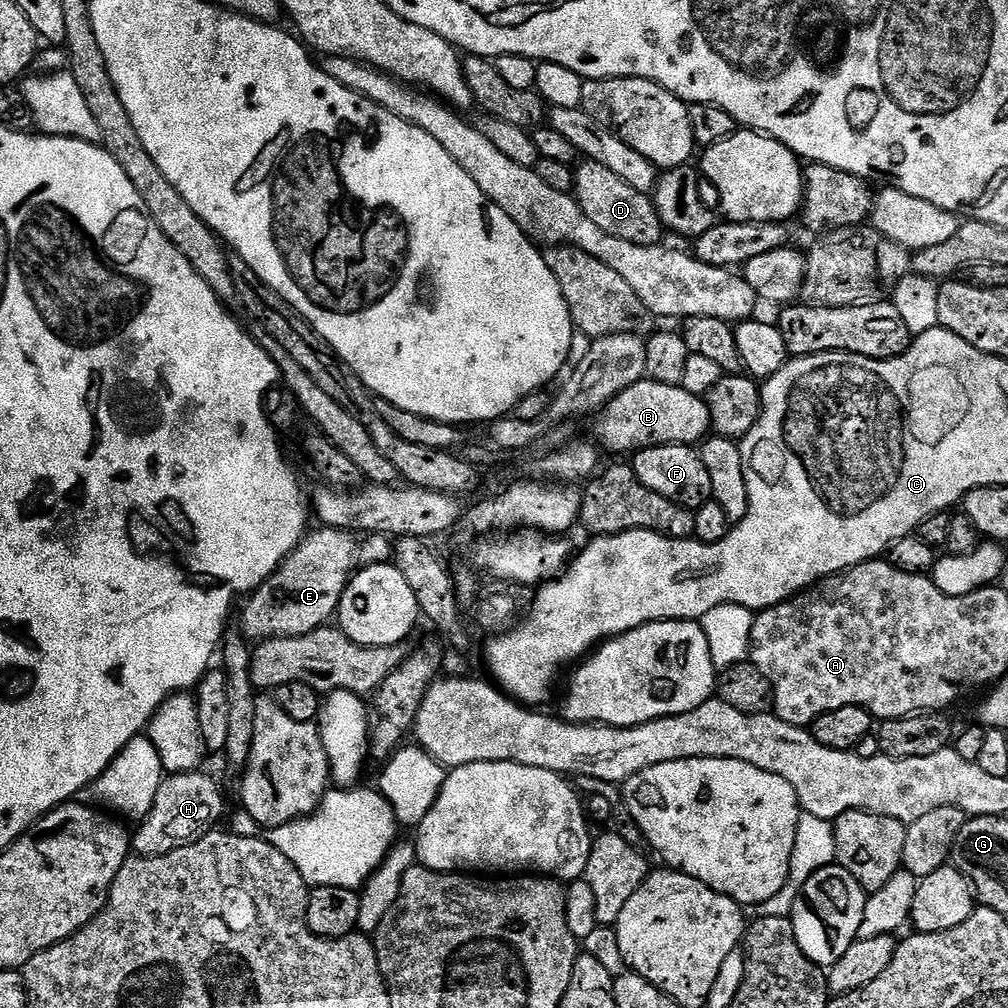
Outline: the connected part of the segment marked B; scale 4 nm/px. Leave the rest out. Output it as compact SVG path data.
M647 378L626 386L605 408L595 413L591 421L595 443L605 452L635 454L642 448L663 444L696 446L709 435L712 423L705 397L690 394L680 386L666 386Z

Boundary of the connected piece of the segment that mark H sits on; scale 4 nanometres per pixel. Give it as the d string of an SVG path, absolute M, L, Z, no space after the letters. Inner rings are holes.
M204 770L194 772L177 772L165 775L164 781L158 786L158 794L154 798L154 806L150 814L139 821L140 828L130 840L130 848L138 856L161 856L170 854L187 844L193 844L200 839L205 832L213 827L212 824L224 812L224 796L220 793L220 788L216 785L216 780L212 776L207 776Z

